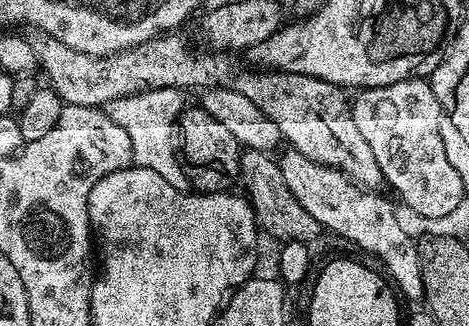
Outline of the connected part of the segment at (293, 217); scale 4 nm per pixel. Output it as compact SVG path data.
M245 149L240 155L240 178L242 186L248 189L247 195L257 213L257 221L261 227L280 242L298 242L306 244L321 233L322 227L300 202L286 184L279 165L271 153Z

